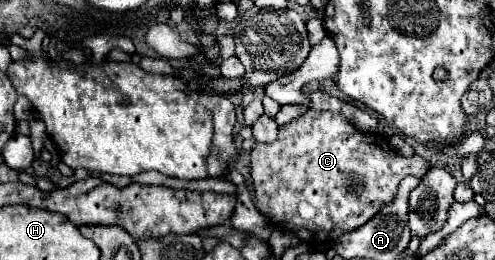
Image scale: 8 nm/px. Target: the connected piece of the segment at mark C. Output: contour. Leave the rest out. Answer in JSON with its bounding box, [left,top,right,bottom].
[250,110,430,242]

